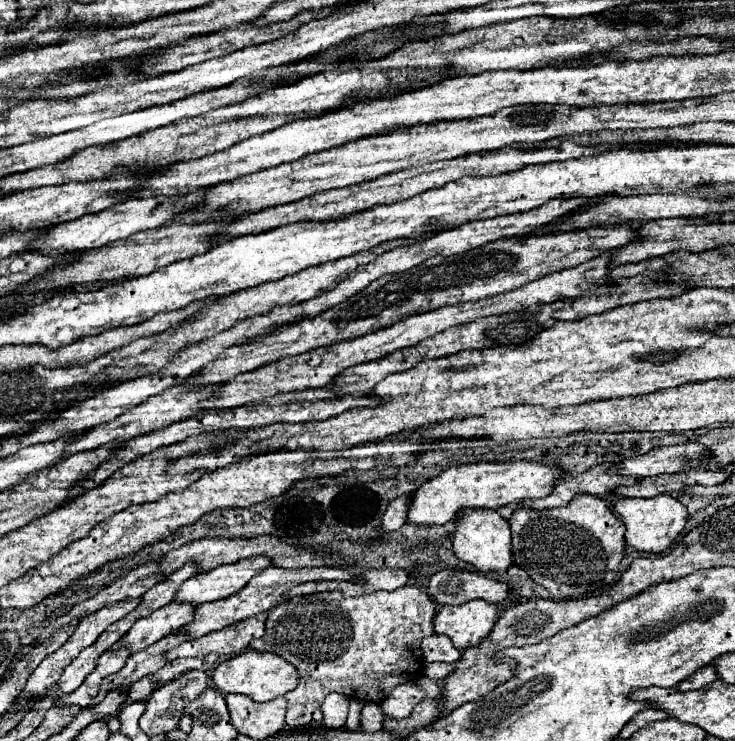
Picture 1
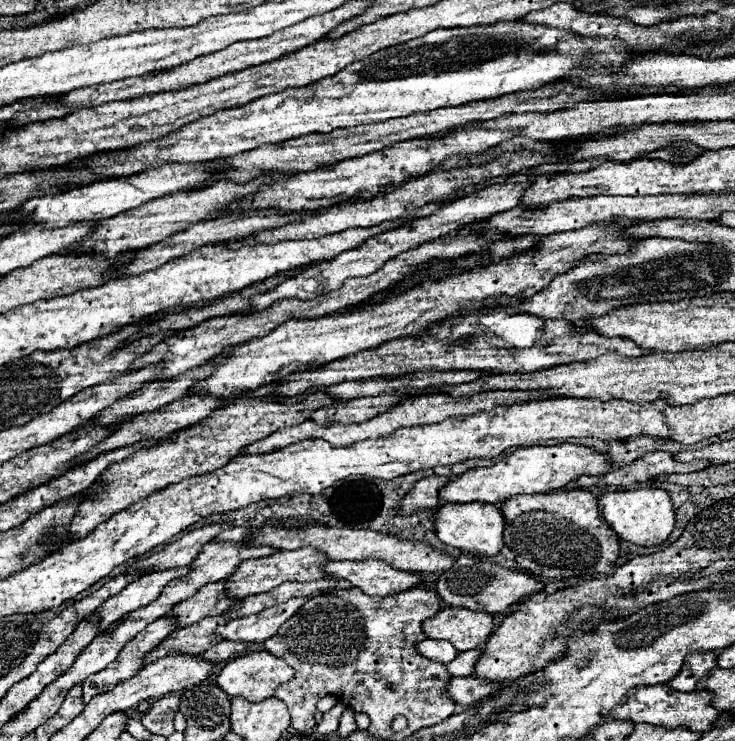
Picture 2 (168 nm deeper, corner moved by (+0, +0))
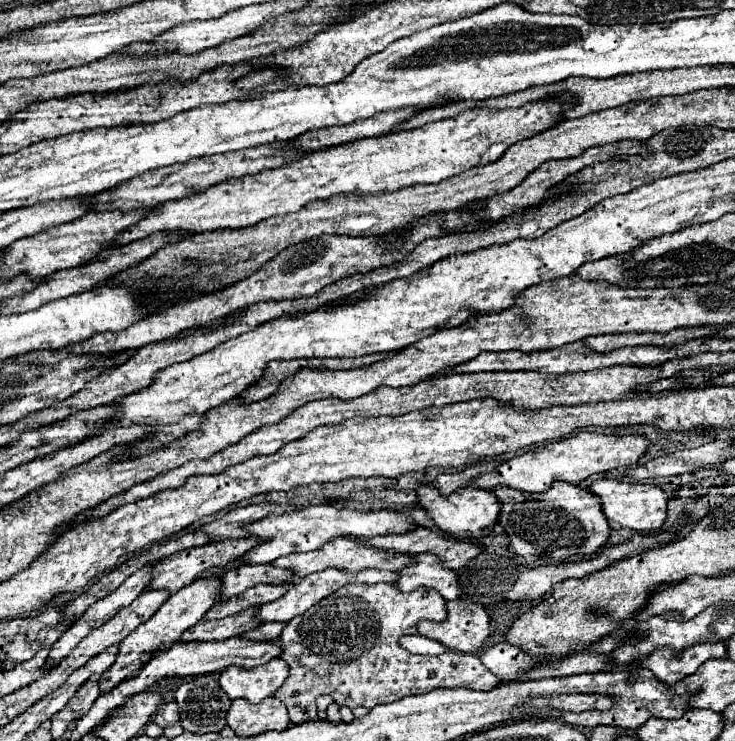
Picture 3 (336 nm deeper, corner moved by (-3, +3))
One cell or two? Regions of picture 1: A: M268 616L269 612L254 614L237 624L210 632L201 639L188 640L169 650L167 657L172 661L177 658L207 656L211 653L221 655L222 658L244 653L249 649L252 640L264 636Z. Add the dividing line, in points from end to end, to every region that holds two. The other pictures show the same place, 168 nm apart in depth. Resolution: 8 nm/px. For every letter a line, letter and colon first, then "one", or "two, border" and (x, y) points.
A: one

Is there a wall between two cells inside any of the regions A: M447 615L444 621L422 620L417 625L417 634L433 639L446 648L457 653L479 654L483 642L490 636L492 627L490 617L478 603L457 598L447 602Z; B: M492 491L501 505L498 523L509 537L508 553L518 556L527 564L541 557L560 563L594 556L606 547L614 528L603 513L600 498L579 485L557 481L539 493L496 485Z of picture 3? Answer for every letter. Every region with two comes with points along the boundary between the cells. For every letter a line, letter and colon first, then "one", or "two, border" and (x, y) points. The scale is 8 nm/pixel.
A: one
B: one

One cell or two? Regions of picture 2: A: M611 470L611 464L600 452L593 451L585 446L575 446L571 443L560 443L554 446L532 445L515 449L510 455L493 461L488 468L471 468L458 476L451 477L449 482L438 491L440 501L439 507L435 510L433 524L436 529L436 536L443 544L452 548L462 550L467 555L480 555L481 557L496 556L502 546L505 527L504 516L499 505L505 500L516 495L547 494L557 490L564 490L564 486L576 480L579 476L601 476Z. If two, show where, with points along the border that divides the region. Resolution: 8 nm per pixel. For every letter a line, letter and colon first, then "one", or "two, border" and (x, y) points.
A: two, border (440, 505), (449, 502), (484, 501), (498, 506)

